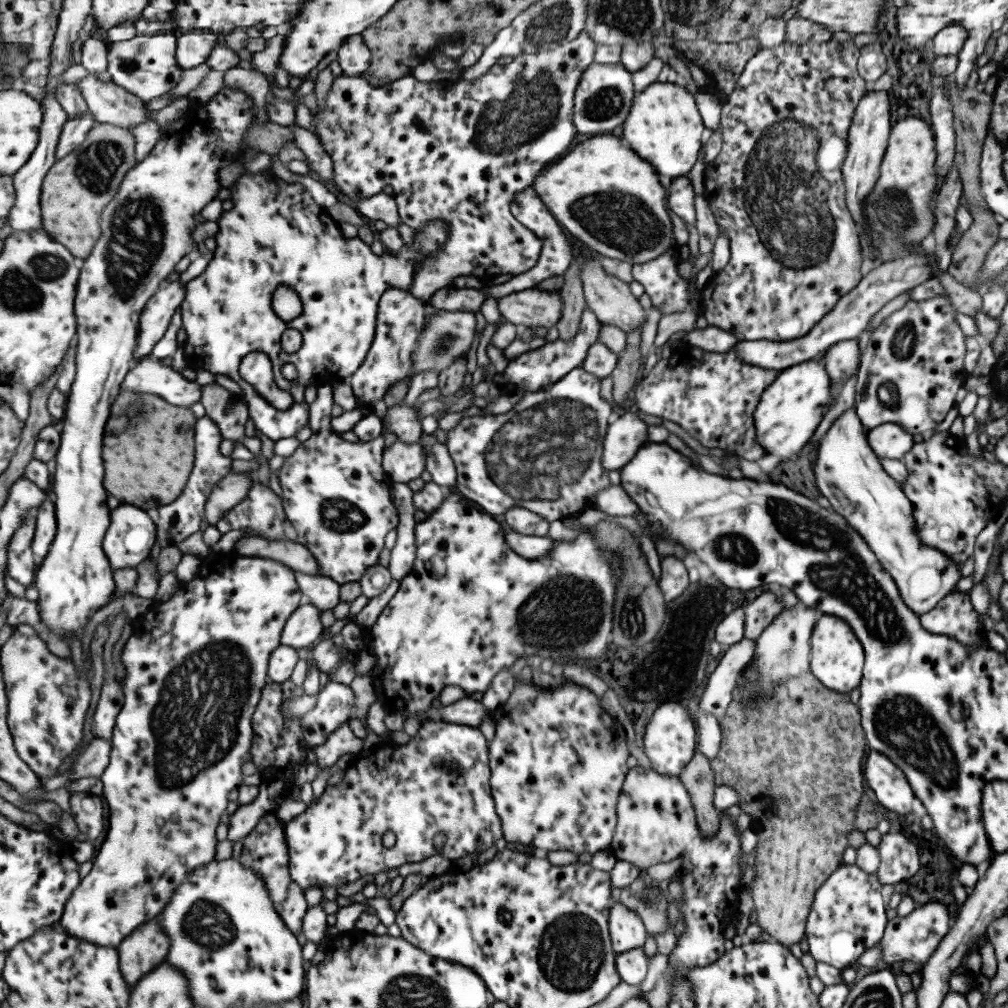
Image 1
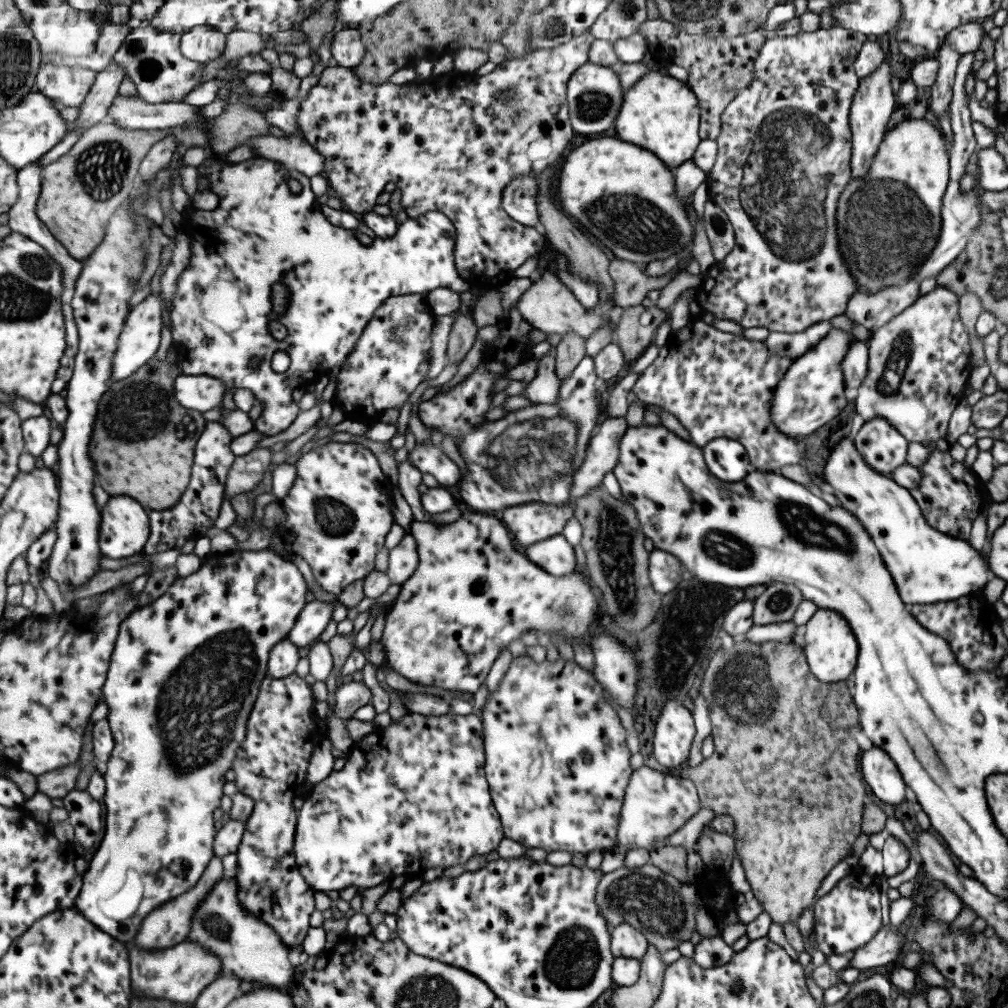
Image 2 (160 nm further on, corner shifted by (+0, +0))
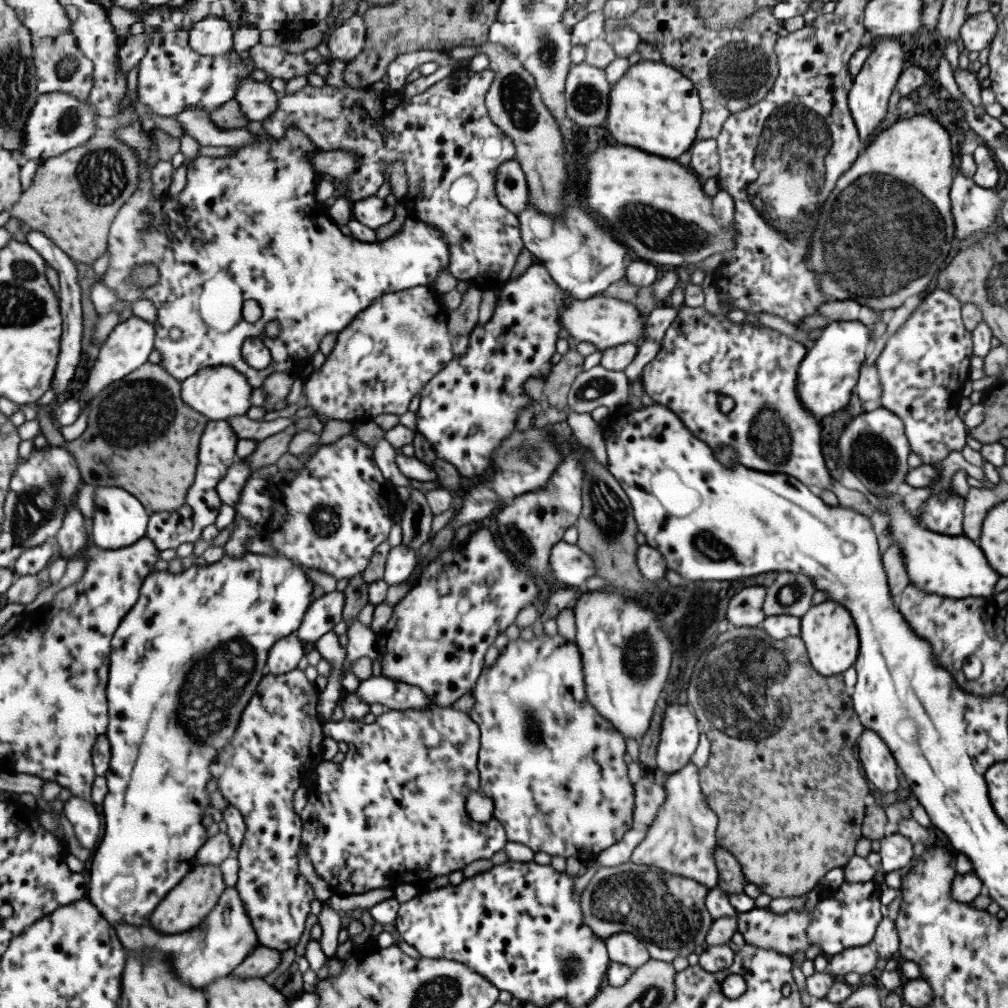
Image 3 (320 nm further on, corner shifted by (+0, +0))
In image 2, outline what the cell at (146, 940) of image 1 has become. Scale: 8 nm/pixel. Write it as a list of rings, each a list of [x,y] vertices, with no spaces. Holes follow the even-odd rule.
[[[210,858],[209,864],[206,865],[206,870],[203,872],[199,882],[193,889],[187,893],[183,893],[181,897],[174,898],[169,904],[158,907],[153,913],[150,913],[142,924],[142,929],[135,938],[142,949],[161,950],[171,948],[187,938],[187,933],[190,932],[191,917],[197,905],[208,895],[208,892],[219,883],[222,878],[222,862],[220,858]]]

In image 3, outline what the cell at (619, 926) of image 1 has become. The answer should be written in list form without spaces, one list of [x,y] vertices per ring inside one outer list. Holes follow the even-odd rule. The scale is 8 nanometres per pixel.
[[[619,932],[603,941],[610,962],[623,964],[634,969],[650,959],[644,943],[635,938],[633,934]]]

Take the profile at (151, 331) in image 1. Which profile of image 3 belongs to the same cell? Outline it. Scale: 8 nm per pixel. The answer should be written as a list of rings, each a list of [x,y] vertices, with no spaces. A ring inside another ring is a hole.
[[[132,315],[127,320],[119,323],[115,330],[111,332],[109,338],[102,344],[102,347],[95,355],[94,365],[90,368],[90,373],[84,378],[82,388],[84,394],[83,404],[88,404],[102,390],[105,390],[111,383],[121,380],[128,374],[134,373],[147,364],[151,352],[155,350],[155,337],[157,330],[153,323],[143,320],[143,318]]]

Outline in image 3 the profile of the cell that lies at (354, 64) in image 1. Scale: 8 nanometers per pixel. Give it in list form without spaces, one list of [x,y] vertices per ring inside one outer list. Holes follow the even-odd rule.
[[[352,15],[328,34],[326,44],[332,59],[350,61],[360,53],[364,45],[365,25],[362,17]]]

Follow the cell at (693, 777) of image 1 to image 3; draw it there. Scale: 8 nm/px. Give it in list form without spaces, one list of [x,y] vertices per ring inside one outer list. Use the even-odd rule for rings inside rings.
[[[715,846],[714,861],[718,874],[717,887],[726,895],[742,893],[745,881],[735,857],[724,848]]]

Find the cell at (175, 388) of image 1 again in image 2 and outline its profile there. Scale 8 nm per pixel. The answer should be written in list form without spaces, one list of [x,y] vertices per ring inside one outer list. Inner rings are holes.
[[[181,375],[174,384],[175,396],[183,408],[199,413],[214,410],[222,404],[228,389],[218,378],[209,375]]]

